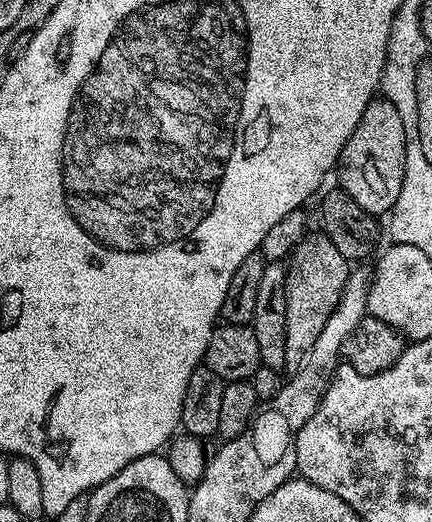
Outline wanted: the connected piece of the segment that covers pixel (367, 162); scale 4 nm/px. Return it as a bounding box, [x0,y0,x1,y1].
[335,97,405,217]

